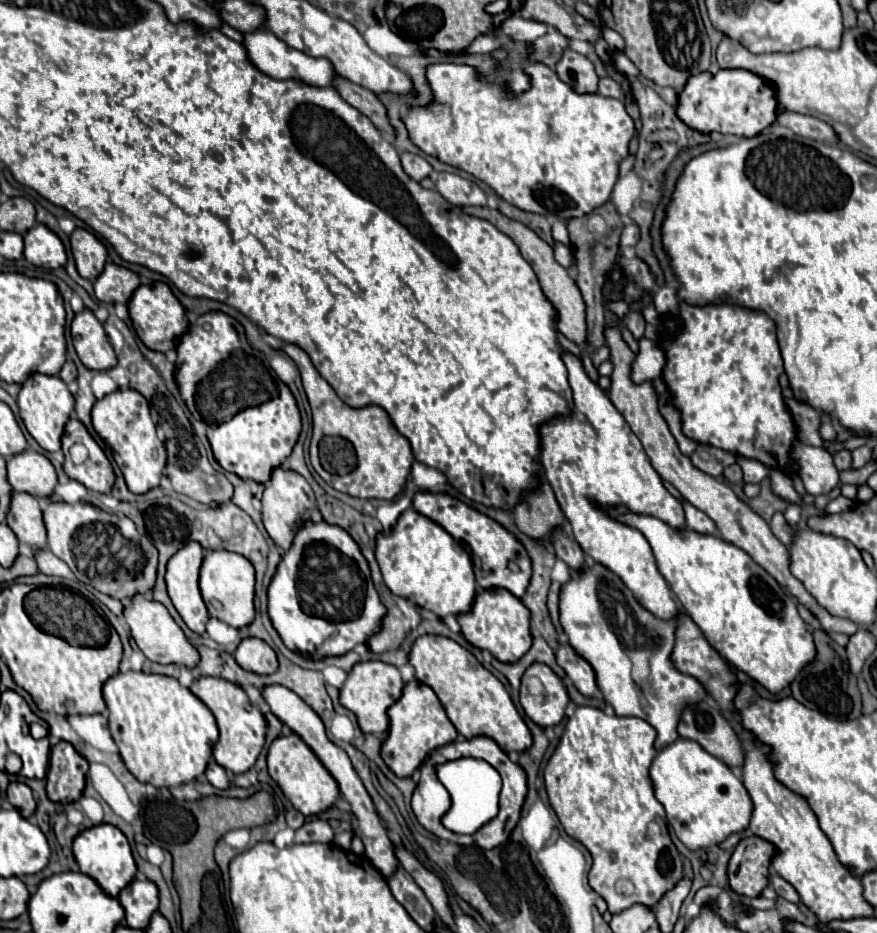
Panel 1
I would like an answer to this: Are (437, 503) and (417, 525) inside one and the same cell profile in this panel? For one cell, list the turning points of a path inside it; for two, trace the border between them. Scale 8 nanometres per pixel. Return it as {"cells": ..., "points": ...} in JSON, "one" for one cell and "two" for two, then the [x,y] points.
{"cells":"two","points":[[412,507],[419,514],[426,516],[429,520],[433,520],[435,524],[439,524],[457,542],[460,542],[467,549],[467,552]]}

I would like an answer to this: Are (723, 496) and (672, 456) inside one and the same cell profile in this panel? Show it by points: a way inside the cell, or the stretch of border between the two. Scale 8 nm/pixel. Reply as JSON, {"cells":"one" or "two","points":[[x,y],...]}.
{"cells":"one","points":[[689,480]]}

